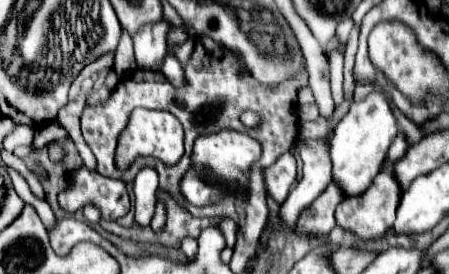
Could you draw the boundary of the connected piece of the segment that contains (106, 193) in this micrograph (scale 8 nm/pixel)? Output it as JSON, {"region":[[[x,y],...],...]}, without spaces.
{"region":[[[85,167],[73,171],[71,179],[73,179],[73,183],[67,189],[67,193],[59,193],[59,205],[67,213],[75,213],[77,209],[81,209],[87,203],[97,205],[101,209],[103,219],[119,219],[119,217],[123,217],[129,211],[129,195],[127,195],[127,189],[125,189],[125,183],[123,181],[103,177],[97,171],[89,171]]]}

